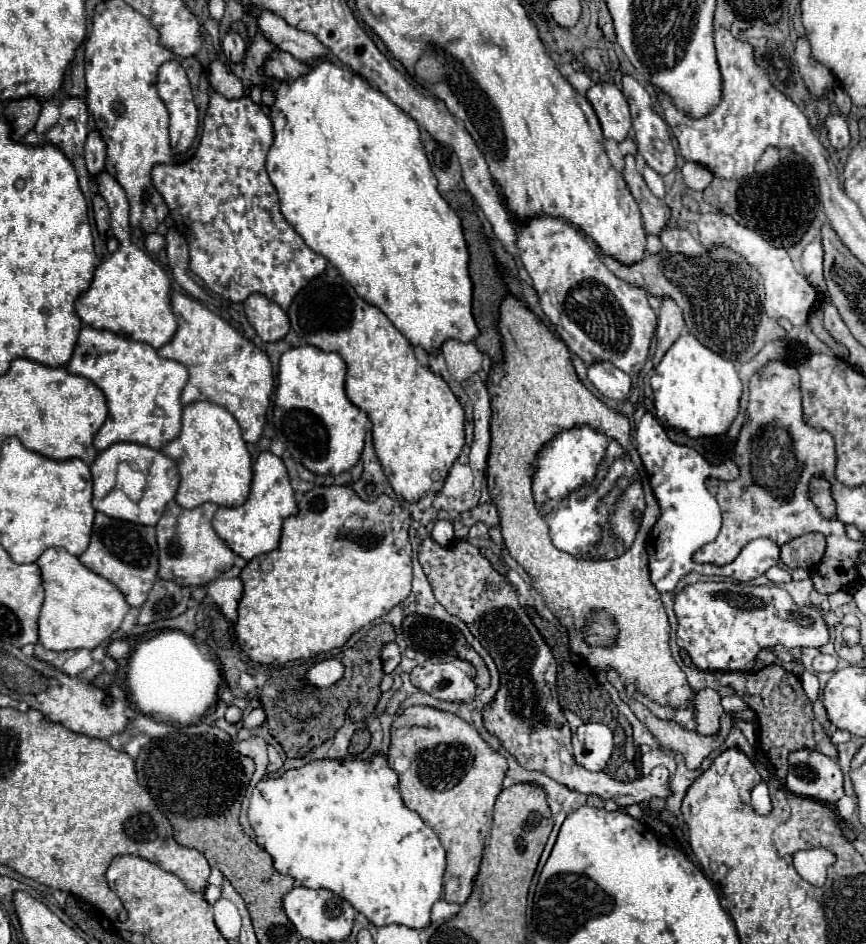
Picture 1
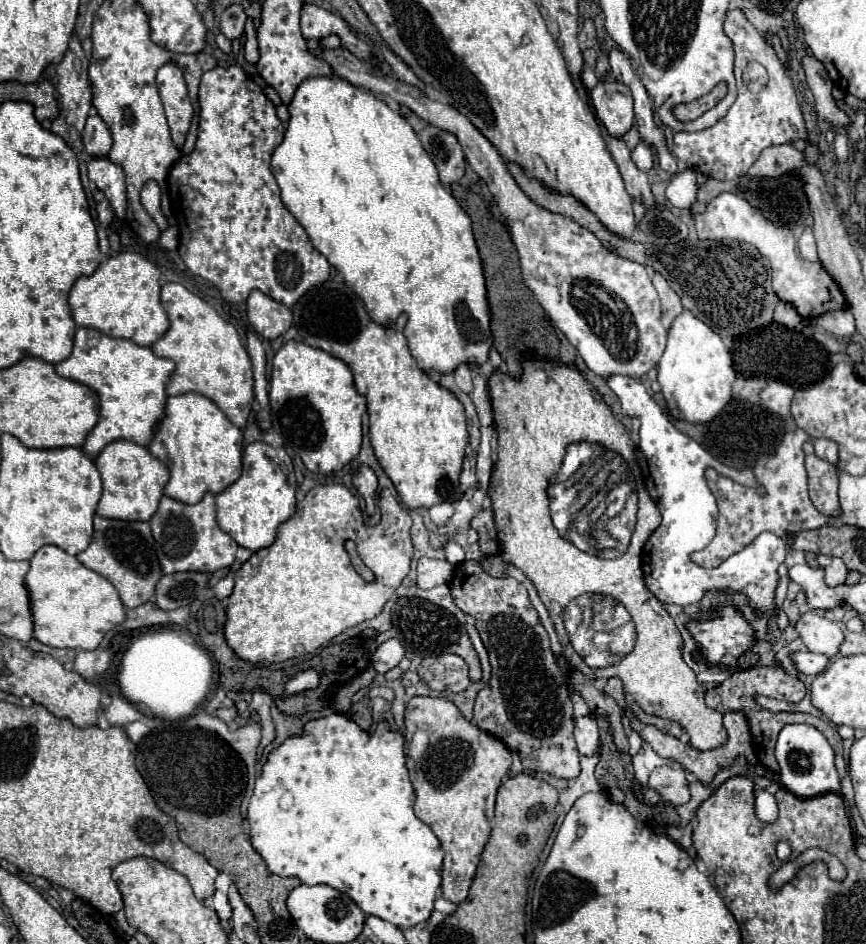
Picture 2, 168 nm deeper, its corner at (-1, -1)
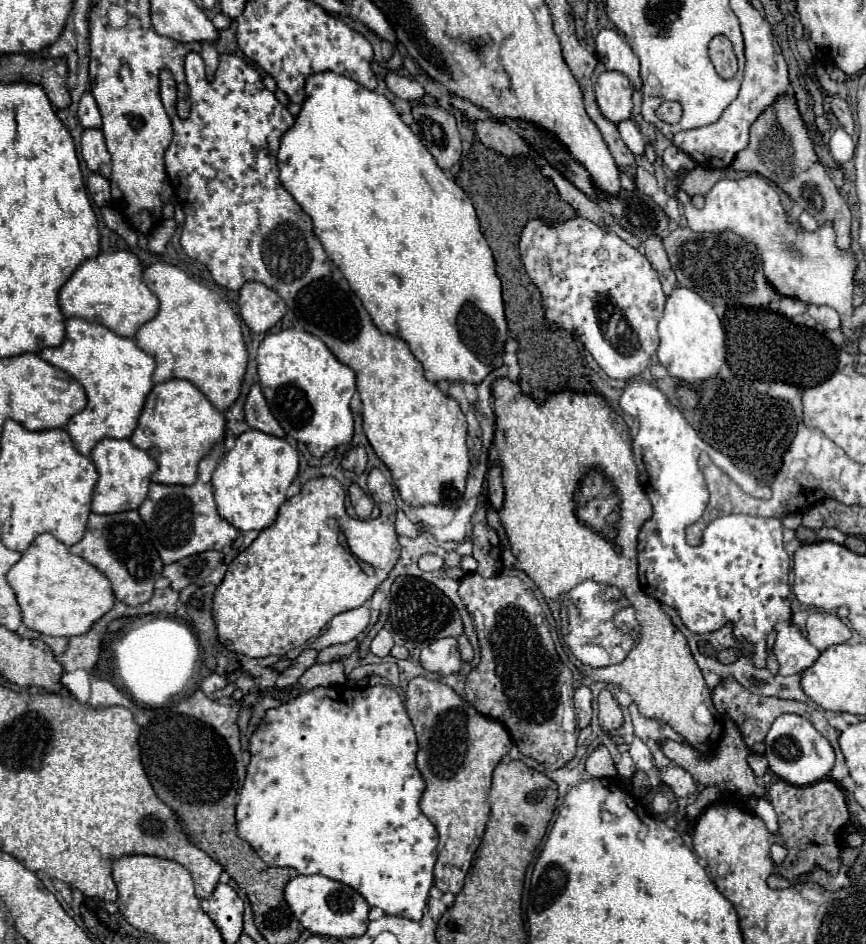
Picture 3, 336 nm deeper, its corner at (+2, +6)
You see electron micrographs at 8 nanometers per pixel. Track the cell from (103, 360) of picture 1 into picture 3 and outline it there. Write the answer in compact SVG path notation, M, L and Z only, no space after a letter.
M82 318L66 320L66 340L58 348L44 348L40 358L76 378L88 396L88 406L70 418L66 432L72 436L80 454L90 456L102 438L130 438L144 400L152 390L156 360L148 356L132 338L124 338L98 322Z

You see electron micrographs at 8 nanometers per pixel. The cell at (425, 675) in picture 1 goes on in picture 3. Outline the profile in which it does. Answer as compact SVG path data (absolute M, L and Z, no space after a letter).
M444 638L436 640L430 646L426 646L420 654L420 664L424 670L440 674L440 676L450 676L460 672L462 660L458 652L458 642L454 638Z

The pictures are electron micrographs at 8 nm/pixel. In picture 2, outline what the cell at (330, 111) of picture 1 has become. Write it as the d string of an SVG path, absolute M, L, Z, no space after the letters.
M313 77L313 79L305 79L299 89L295 91L295 97L289 105L289 125L285 131L285 139L283 143L273 151L273 159L271 159L271 169L273 175L281 187L281 199L285 203L285 207L293 213L293 217L305 227L313 247L323 253L327 257L327 261L343 275L345 285L351 287L365 303L367 313L371 315L371 319L383 327L391 327L395 325L399 315L407 315L407 323L403 327L403 335L409 341L409 349L413 359L417 361L417 365L423 371L437 371L437 373L453 373L459 365L483 365L489 359L489 351L493 347L493 335L489 329L489 321L491 321L491 313L489 313L489 303L487 303L487 287L485 287L485 275L483 275L483 265L481 265L481 257L473 239L473 227L471 227L471 219L469 215L461 209L461 205L455 201L455 197L451 193L447 193L443 189L443 185L439 183L439 175L437 175L437 167L435 163L429 159L429 155L423 151L421 141L417 139L413 127L405 121L405 117L401 117L397 111L389 109L385 101L377 99L375 95L371 95L369 91L351 85L349 81L341 79L329 79L329 77Z

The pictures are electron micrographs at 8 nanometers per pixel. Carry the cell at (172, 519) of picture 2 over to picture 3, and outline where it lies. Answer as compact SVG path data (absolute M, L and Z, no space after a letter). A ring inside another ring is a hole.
M222 444L216 446L198 466L198 480L192 486L166 486L166 484L150 484L150 494L144 500L144 504L138 508L142 520L146 522L154 548L158 550L164 564L178 562L186 556L202 554L208 550L222 550L224 546L230 546L238 532L232 524L228 524L224 518L216 512L216 502L212 494L212 472L222 456ZM196 522L196 532L194 532Z

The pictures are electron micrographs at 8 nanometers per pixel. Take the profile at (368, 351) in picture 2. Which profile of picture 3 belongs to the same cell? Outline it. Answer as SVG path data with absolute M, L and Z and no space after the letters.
M322 278L308 284L296 296L294 314L306 332L318 336L342 364L348 364L356 372L358 392L362 398L364 432L376 456L392 472L400 498L410 506L440 504L458 508L464 502L462 494L470 468L466 448L466 416L452 398L448 398L436 384L426 380L422 364L414 358L408 344L390 334L380 334L374 328L362 302L350 292L346 280L336 282L332 278Z

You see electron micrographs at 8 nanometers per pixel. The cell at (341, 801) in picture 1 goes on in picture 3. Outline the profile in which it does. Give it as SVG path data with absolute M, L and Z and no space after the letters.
M332 686L332 688L314 688L312 692L304 692L290 700L288 704L280 704L274 710L266 712L264 722L250 738L250 764L244 788L240 790L240 802L236 806L236 824L238 836L244 838L256 854L268 866L290 866L296 868L300 874L324 874L332 880L338 880L356 892L360 892L370 906L382 908L388 916L402 916L410 920L420 920L422 912L428 902L428 890L434 884L434 864L436 864L436 846L438 846L438 832L432 822L422 814L418 800L424 792L424 780L416 768L416 734L412 722L406 714L406 708L388 686L368 686L364 690L352 690L346 686Z

